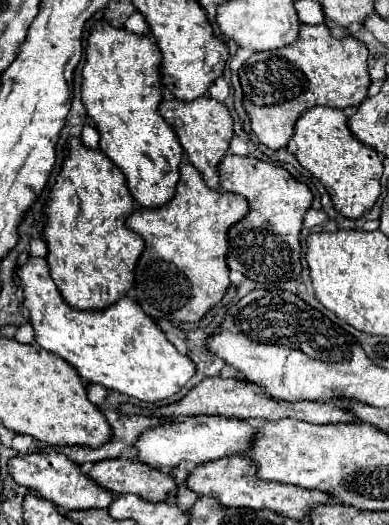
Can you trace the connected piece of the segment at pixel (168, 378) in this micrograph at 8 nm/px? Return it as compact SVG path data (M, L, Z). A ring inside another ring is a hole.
M28 258L16 274L24 288L24 306L30 310L36 342L68 360L86 382L102 384L142 402L158 402L174 396L196 374L196 364L168 342L136 300L122 298L106 310L76 310L64 302L44 258Z

